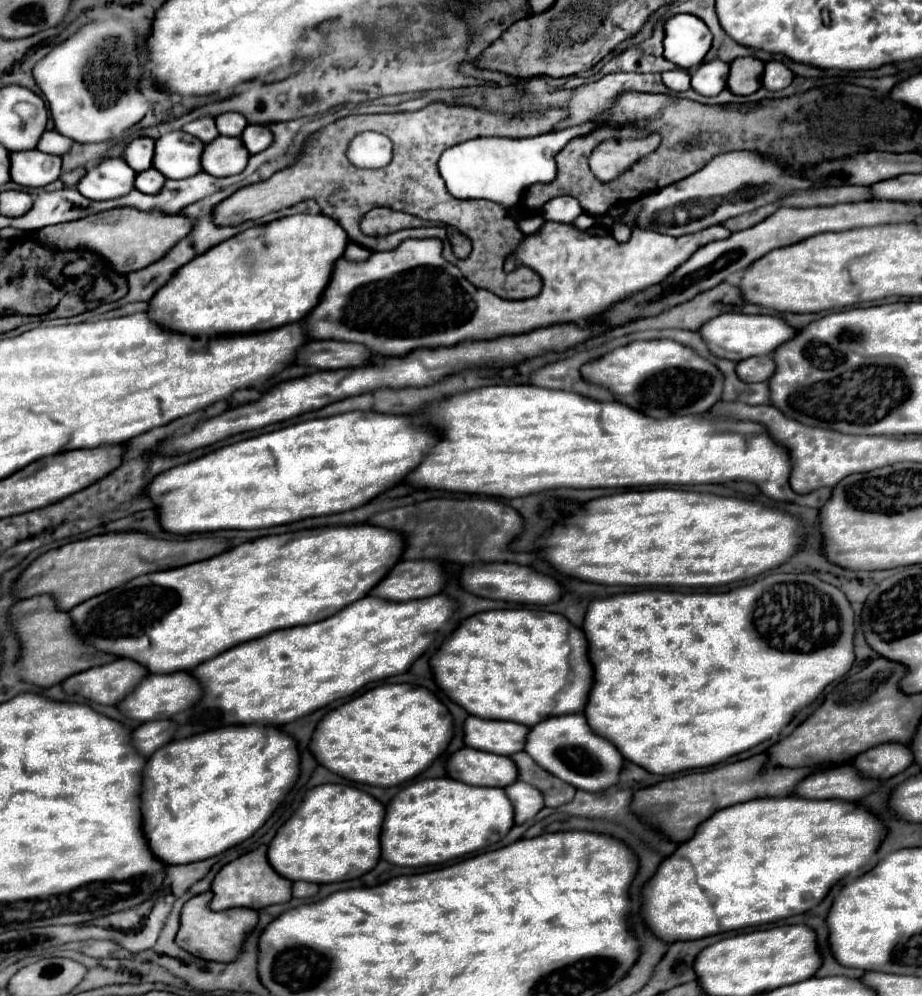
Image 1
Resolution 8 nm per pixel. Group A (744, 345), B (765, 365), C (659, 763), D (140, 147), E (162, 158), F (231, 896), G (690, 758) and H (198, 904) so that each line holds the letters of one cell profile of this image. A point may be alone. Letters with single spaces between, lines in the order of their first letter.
A
B
C G
D
E
F
H

